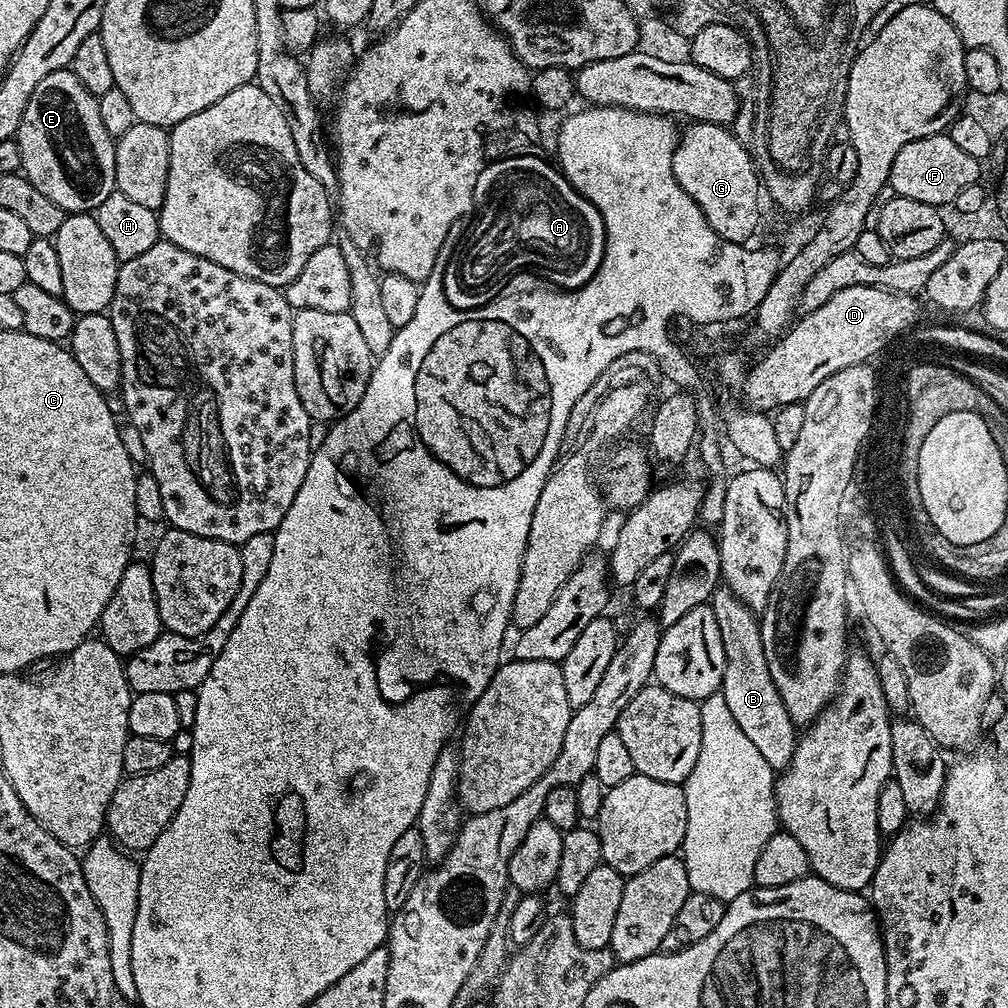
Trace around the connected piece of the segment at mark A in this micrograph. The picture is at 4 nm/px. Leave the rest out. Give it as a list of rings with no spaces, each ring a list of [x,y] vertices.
[[[540,154],[506,156],[503,160],[494,160],[485,164],[483,170],[478,174],[478,182],[474,186],[474,200],[478,205],[478,212],[480,208],[480,217],[473,222],[472,229],[468,232],[468,237],[453,250],[452,257],[448,260],[448,265],[444,269],[442,268],[444,293],[450,302],[450,306],[455,308],[482,308],[484,304],[488,304],[491,300],[501,295],[502,287],[500,288],[500,283],[503,282],[504,276],[510,275],[511,272],[537,272],[540,275],[537,277],[543,278],[547,283],[558,288],[571,290],[581,288],[598,270],[598,266],[602,262],[602,254],[604,253],[604,220],[600,216],[600,211],[584,196],[581,196],[579,192],[575,192],[572,189],[571,182],[564,177],[564,173],[560,171],[559,167],[552,165],[551,168],[540,157]]]

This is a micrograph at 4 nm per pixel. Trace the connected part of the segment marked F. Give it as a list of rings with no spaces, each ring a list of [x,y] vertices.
[[[948,135],[927,136],[906,142],[906,146],[898,150],[888,186],[893,188],[895,195],[914,198],[914,202],[926,202],[933,206],[951,205],[961,190],[981,179],[980,168],[981,161],[970,158],[970,154],[962,151]]]

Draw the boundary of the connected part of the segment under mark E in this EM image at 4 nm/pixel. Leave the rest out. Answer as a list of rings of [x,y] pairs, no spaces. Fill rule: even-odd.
[[[68,68],[54,70],[54,74],[49,74],[47,78],[42,78],[38,86],[34,89],[34,94],[30,97],[30,102],[26,106],[26,114],[22,114],[22,122],[18,126],[15,134],[15,142],[18,150],[22,150],[22,162],[20,163],[23,175],[28,181],[50,202],[58,202],[62,206],[65,214],[74,212],[95,213],[106,198],[116,191],[116,175],[114,174],[114,154],[116,153],[116,140],[106,130],[106,125],[102,123],[102,114],[98,114],[98,99],[78,82],[78,78]],[[96,140],[96,148],[88,148]]]

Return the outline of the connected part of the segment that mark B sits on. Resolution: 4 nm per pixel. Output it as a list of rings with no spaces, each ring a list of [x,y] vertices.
[[[727,586],[716,588],[710,603],[714,610],[714,618],[718,621],[718,630],[722,633],[722,650],[726,654],[719,695],[726,698],[726,706],[733,712],[734,719],[738,721],[738,727],[762,753],[762,758],[766,758],[766,762],[770,762],[774,770],[783,770],[796,749],[798,725],[792,721],[790,714],[786,714],[786,706],[782,706],[782,694],[778,694],[778,686],[774,686],[770,678],[770,666],[766,666],[766,650],[762,646],[757,613],[745,606]]]

